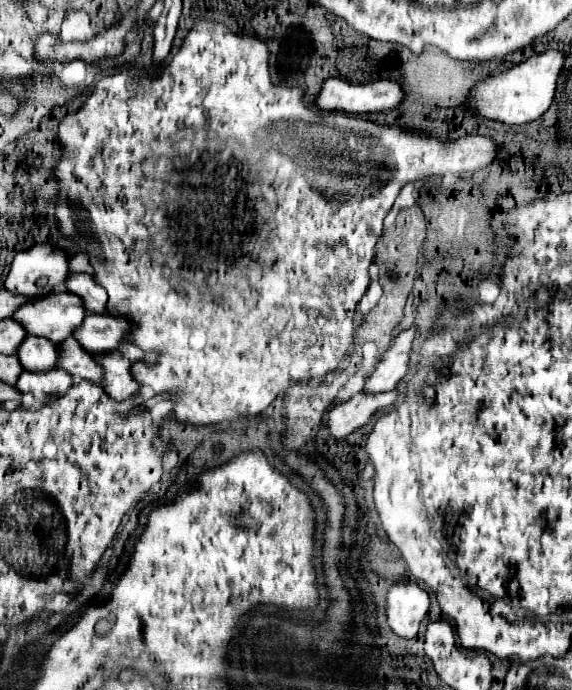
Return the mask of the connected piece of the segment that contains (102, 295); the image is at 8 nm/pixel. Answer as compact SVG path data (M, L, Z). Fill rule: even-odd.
M69 271L67 279L65 279L65 287L71 295L77 295L83 301L85 311L91 313L105 313L105 303L107 303L107 293L103 287L95 285L93 275L85 275L85 273L75 273Z

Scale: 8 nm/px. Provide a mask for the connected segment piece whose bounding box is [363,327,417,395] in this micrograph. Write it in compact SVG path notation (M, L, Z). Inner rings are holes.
M405 329L399 331L393 337L391 347L381 355L377 369L373 371L373 375L367 379L363 393L385 393L395 389L395 385L399 383L401 377L407 375L409 371L409 353L411 353L411 343L415 337L417 329Z

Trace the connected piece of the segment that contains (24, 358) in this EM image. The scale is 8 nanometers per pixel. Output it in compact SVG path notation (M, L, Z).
M25 337L15 355L25 371L45 371L55 367L55 345L43 341L43 337Z

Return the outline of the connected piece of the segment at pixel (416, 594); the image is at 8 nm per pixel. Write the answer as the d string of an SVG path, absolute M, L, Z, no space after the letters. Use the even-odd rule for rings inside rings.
M395 583L387 591L387 623L391 631L405 639L415 639L419 623L429 611L429 595L415 583Z

